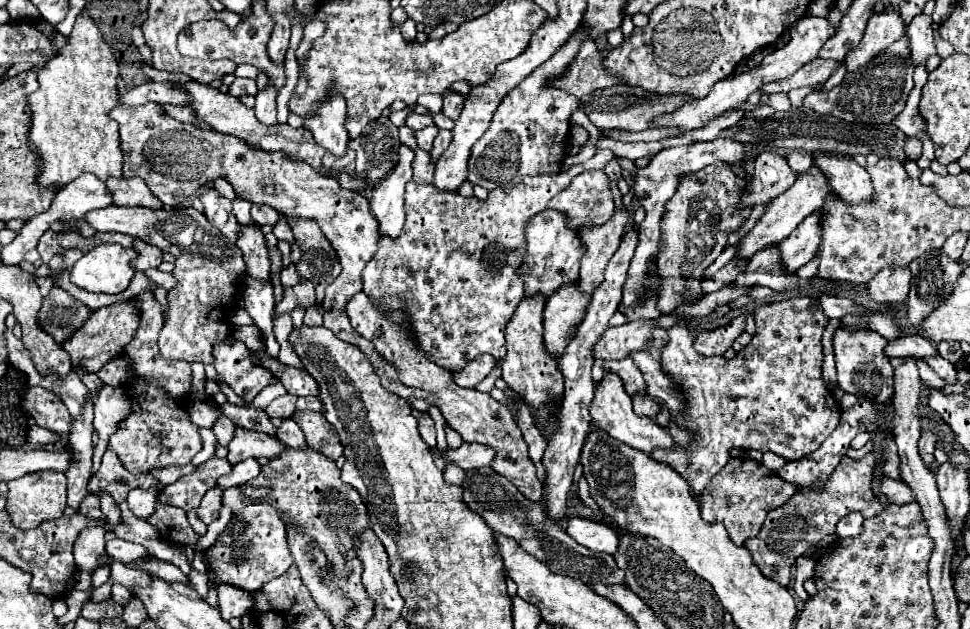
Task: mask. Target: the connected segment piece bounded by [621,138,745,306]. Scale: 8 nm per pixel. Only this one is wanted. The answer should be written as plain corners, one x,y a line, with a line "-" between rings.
717,138
717,140
711,140
711,142
695,142
695,144
689,144
689,146
664,149
659,154
653,156
653,160
651,160
649,166
639,168
639,172
635,174
633,192
635,192
637,200
641,202
641,206
647,210
647,216
645,216
645,220
639,226
639,242
637,242
635,256
631,260
631,266
629,266
629,276
627,276
627,284
625,284
623,300
621,300
623,306
637,306
639,304
641,286
649,288
651,292
657,292
657,288
661,284
659,274
653,274
653,276
649,274
649,260
659,254
659,236
661,236
661,228
659,226
661,226
661,216
663,216
667,200
677,190
679,178
685,176
685,174
697,172
697,170
701,170
701,168
705,168
705,166
709,166
713,162
735,164
735,162
741,162
741,160
745,160
743,144
739,144
735,140
721,140
721,138

